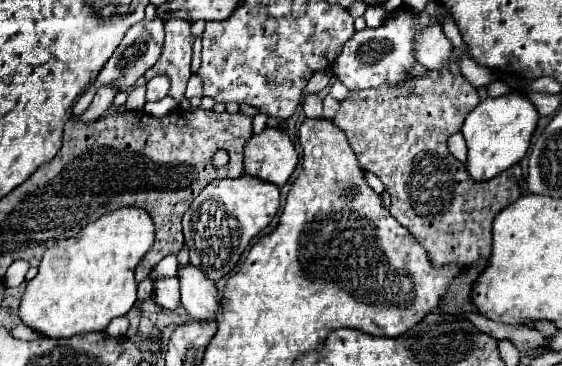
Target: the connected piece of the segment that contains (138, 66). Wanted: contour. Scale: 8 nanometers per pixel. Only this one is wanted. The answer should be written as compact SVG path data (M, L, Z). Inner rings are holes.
M162 18L142 20L142 22L134 24L134 26L126 32L124 40L118 44L118 48L114 50L114 54L108 58L108 62L104 64L104 68L100 70L100 74L98 74L96 82L92 84L92 88L86 90L86 92L80 96L80 100L74 104L74 108L72 108L74 116L82 114L82 112L88 108L88 104L90 104L92 98L94 98L94 94L96 94L102 86L116 86L118 90L130 90L130 88L134 88L136 82L144 76L144 72L158 60L158 54L160 54L160 48L162 48L162 38L164 38L164 20L162 20Z

